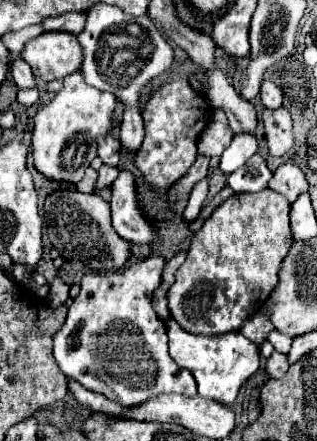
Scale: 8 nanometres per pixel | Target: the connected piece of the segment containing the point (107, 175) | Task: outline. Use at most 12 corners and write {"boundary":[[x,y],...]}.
{"boundary":[[102,165],[98,171],[96,189],[112,185],[118,177],[116,167]]}

